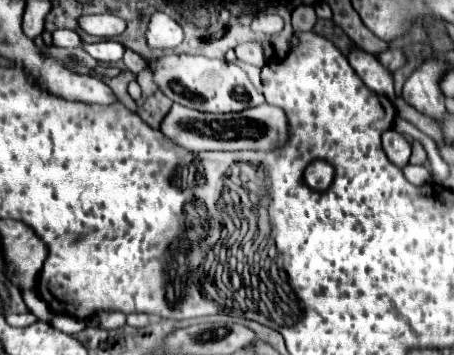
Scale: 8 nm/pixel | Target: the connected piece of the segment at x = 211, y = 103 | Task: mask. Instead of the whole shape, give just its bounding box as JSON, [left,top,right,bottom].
[148,55,264,113]

